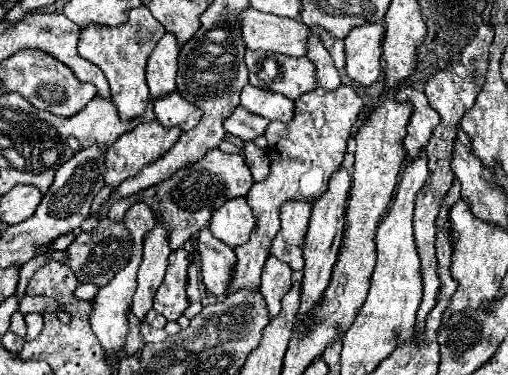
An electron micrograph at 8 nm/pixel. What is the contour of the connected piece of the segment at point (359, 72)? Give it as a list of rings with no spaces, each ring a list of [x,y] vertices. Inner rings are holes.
[[[365,24],[351,28],[351,32],[345,36],[345,72],[363,86],[371,86],[379,78],[383,30],[383,24]]]

